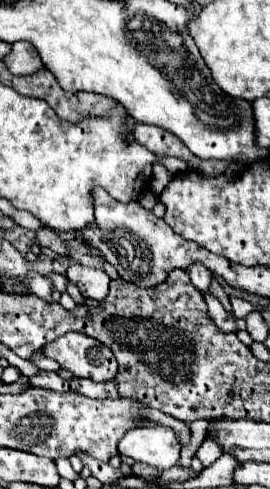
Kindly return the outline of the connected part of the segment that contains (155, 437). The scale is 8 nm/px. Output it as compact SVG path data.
M142 426L124 434L118 444L118 452L134 458L136 462L168 470L178 462L180 442L172 428Z

